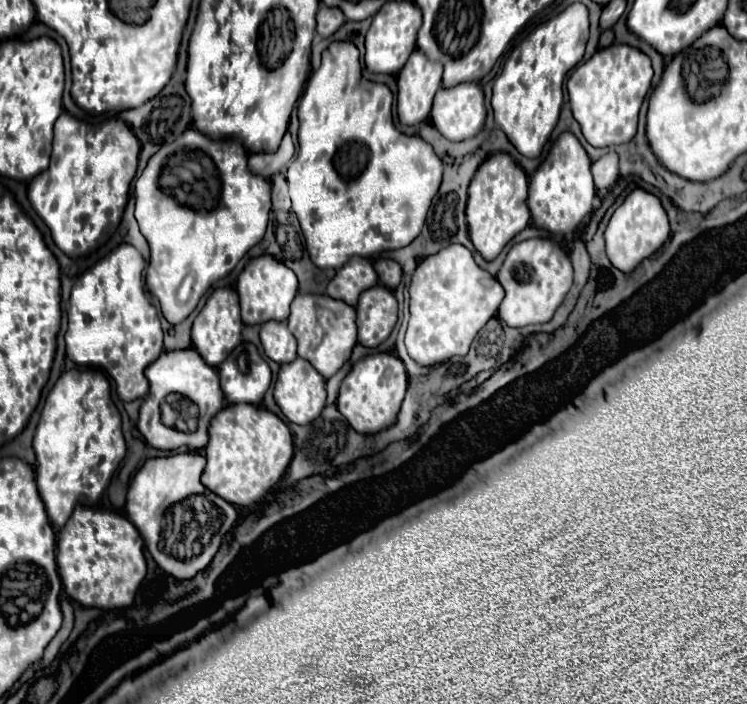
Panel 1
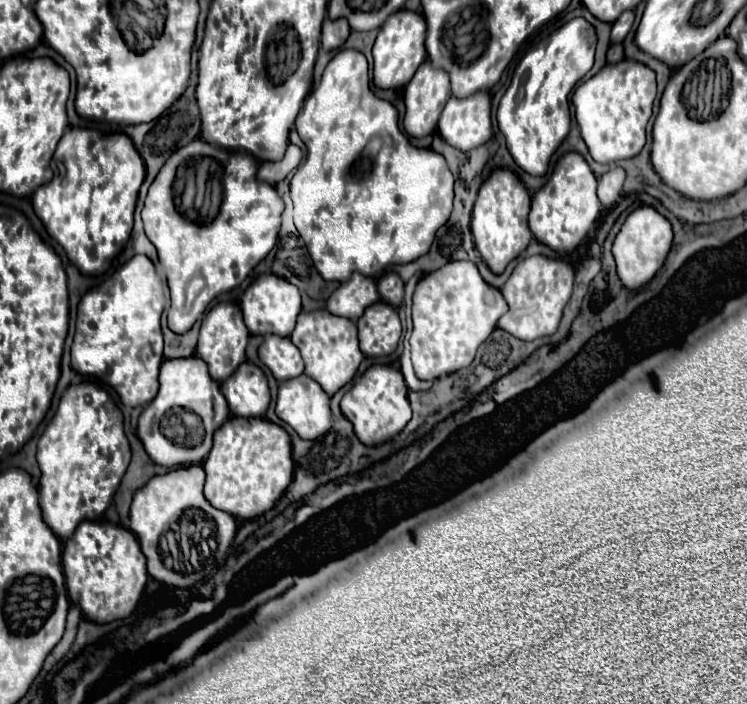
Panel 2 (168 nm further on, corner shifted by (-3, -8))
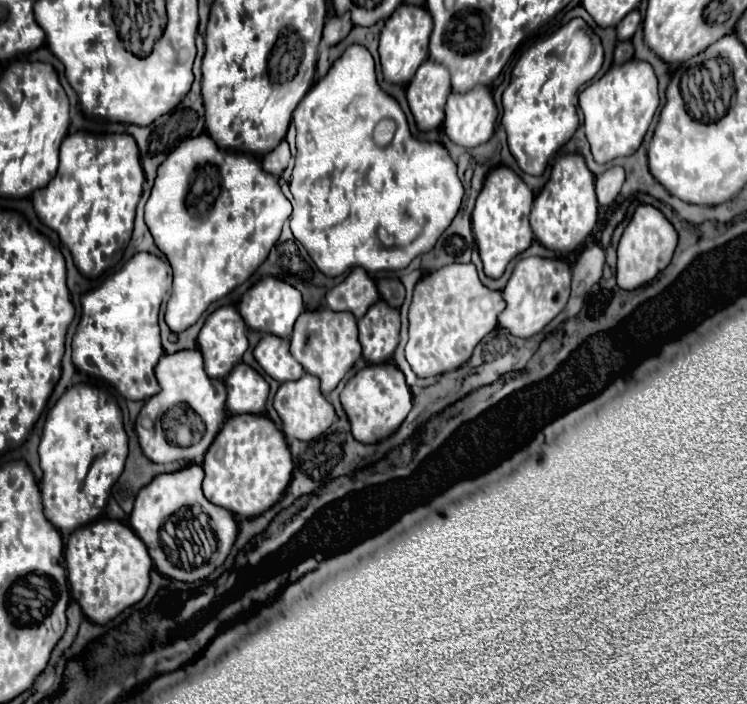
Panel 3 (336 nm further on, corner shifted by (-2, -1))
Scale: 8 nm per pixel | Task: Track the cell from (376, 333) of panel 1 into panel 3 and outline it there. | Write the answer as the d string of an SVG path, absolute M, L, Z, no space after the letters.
M376 301L366 315L358 321L358 339L362 345L362 355L370 363L384 363L392 359L398 345L400 333L400 313L398 309L386 305L386 301Z

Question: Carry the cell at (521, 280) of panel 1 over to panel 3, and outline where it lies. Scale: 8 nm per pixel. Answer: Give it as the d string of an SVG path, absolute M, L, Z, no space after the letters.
M544 257L520 259L516 263L502 295L504 295L504 301L506 301L506 309L498 315L500 327L508 329L514 337L532 337L532 335L540 333L566 307L566 301L568 301L568 295L570 295L570 267L562 259L544 259Z

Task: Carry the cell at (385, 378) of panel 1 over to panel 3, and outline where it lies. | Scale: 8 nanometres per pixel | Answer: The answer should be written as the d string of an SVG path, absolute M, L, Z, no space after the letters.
M394 363L368 365L360 369L340 393L342 407L352 425L352 435L360 443L378 443L390 437L412 409L412 393L404 381L404 373Z

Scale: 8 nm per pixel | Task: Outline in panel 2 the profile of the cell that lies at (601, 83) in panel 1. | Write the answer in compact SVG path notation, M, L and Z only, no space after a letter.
M623 60L619 64L603 66L593 78L577 86L573 92L575 118L589 154L599 164L633 158L645 146L647 122L653 114L653 100L657 94L655 72L641 62Z

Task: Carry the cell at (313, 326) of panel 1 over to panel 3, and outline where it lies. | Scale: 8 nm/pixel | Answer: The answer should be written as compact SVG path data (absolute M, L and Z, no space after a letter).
M332 309L304 311L294 325L290 343L290 351L296 357L296 361L304 367L304 371L320 379L324 395L328 395L338 385L338 381L352 369L352 365L362 353L358 343L356 317L352 313L338 313Z

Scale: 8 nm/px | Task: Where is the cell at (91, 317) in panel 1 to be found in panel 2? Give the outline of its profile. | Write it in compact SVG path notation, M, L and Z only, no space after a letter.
M133 256L121 270L113 274L113 280L105 282L97 292L89 292L77 312L77 330L71 346L71 366L79 374L97 376L117 390L123 406L135 408L149 404L159 392L159 366L163 362L163 334L159 318L165 306L165 294L161 278L155 272L153 262L147 256Z

